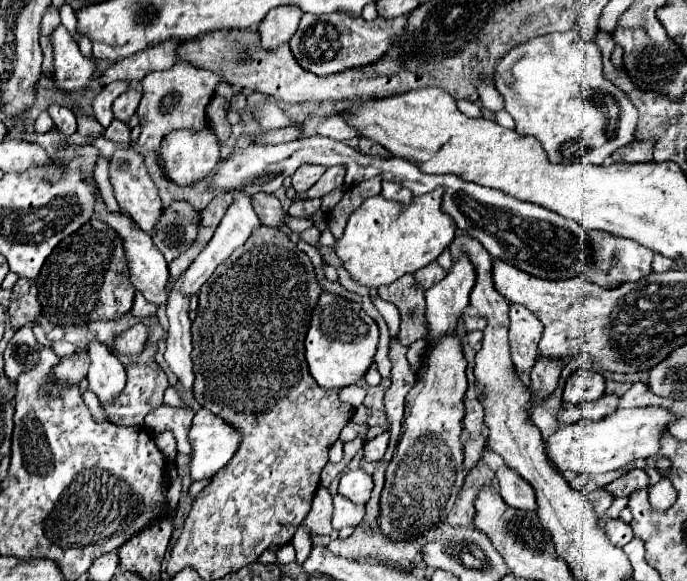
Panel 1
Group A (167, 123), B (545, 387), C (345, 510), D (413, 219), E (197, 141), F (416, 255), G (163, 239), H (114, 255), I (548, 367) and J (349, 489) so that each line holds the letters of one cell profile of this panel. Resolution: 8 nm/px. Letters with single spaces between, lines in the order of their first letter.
A
B I
C
D F
E
G
H
J

